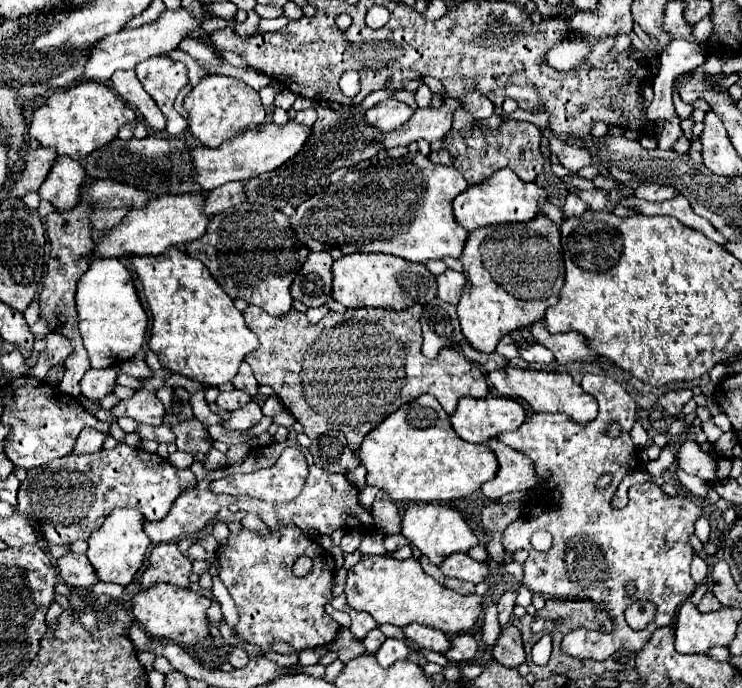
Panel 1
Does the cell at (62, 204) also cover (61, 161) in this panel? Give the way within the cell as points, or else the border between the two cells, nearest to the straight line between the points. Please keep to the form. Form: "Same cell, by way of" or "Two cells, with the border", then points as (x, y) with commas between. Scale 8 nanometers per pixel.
Same cell, by way of (66, 191)

